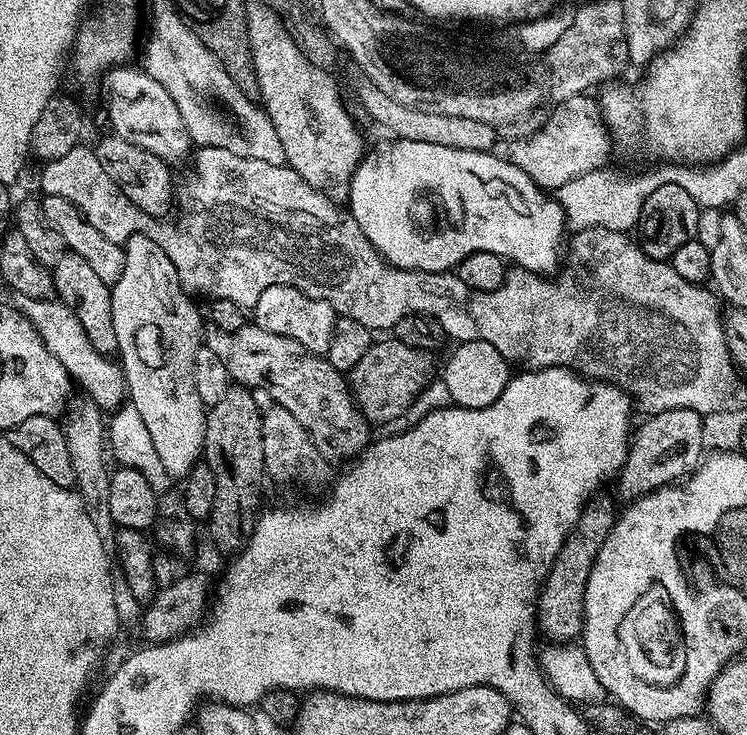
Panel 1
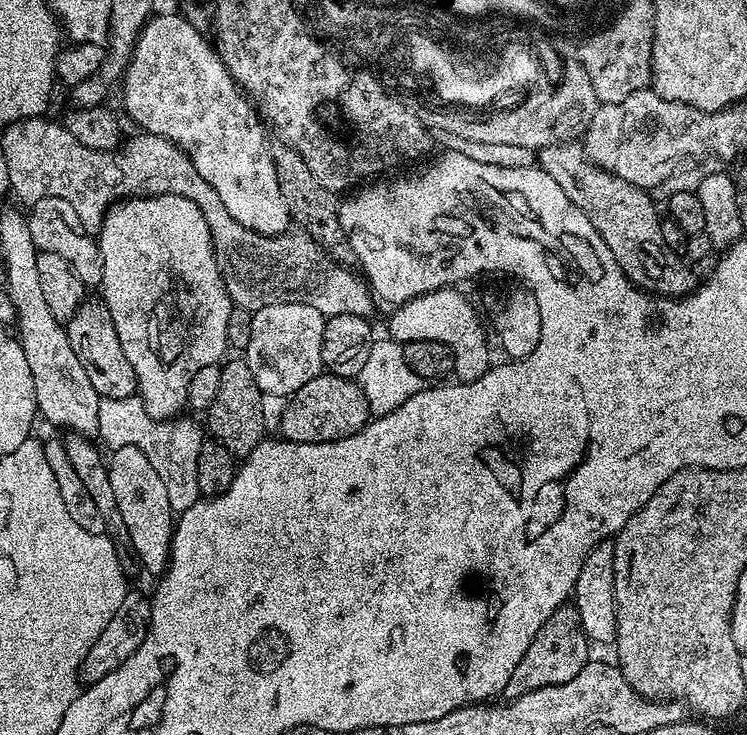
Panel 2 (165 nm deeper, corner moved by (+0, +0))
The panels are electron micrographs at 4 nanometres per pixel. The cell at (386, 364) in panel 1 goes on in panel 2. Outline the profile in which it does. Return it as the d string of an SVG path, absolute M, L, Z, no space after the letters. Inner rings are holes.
M321 374L310 378L302 390L287 401L280 416L279 435L299 444L321 444L358 434L368 425L370 411L367 396L355 379L346 376Z

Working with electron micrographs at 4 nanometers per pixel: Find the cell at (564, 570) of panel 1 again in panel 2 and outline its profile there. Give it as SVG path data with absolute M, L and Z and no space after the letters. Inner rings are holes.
M575 603L563 604L534 634L534 642L526 646L526 654L522 654L522 662L514 666L514 674L510 674L510 682L506 682L503 695L508 700L516 700L524 694L534 690L542 690L546 686L562 686L562 682L570 682L570 678L578 675L578 670L586 666L590 659L590 641L582 630L582 618L578 618Z

